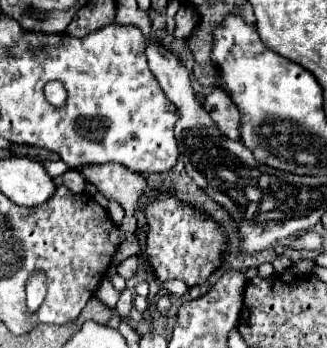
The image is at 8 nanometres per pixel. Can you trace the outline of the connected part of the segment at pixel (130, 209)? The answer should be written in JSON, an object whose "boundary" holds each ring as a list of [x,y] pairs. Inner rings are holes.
{"boundary":[[[104,163],[104,165],[84,165],[84,179],[92,183],[108,201],[116,201],[124,207],[125,218],[122,231],[133,233],[135,230],[127,230],[127,220],[134,216],[136,203],[142,199],[144,189],[148,187],[148,181],[118,163]]]}

